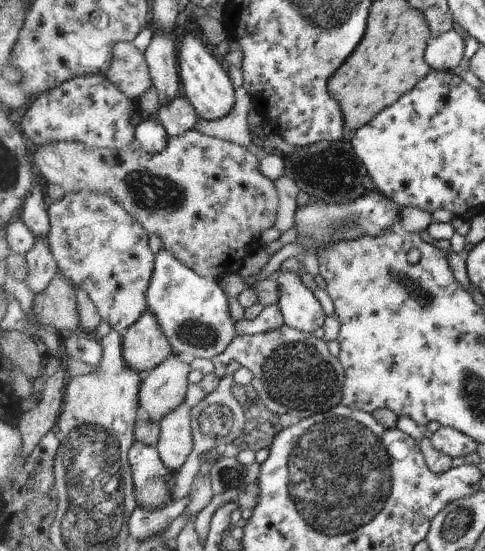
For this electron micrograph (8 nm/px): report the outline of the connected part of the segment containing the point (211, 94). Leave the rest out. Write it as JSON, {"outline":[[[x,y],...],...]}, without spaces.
{"outline":[[[188,34],[183,38],[180,49],[180,66],[181,77],[183,80],[183,86],[186,92],[184,95],[192,101],[192,104],[196,107],[196,110],[200,113],[201,118],[211,121],[222,120],[226,116],[232,114],[232,104],[234,104],[234,88],[232,88],[232,78],[228,74],[228,70],[224,68],[223,60],[212,54],[212,49],[206,40],[202,40],[198,34]]]}

